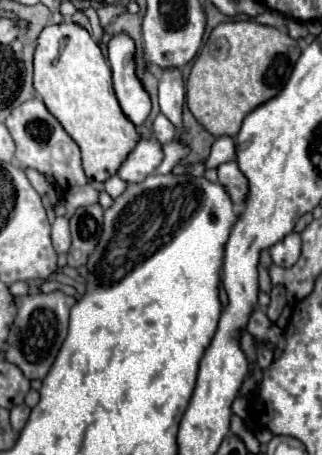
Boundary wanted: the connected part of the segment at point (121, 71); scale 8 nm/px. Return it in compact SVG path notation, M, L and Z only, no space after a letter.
M118 32L108 42L108 60L114 78L114 92L122 106L122 112L140 126L152 108L150 94L144 90L144 84L136 76L136 62L134 62L136 46L134 40L126 32Z

